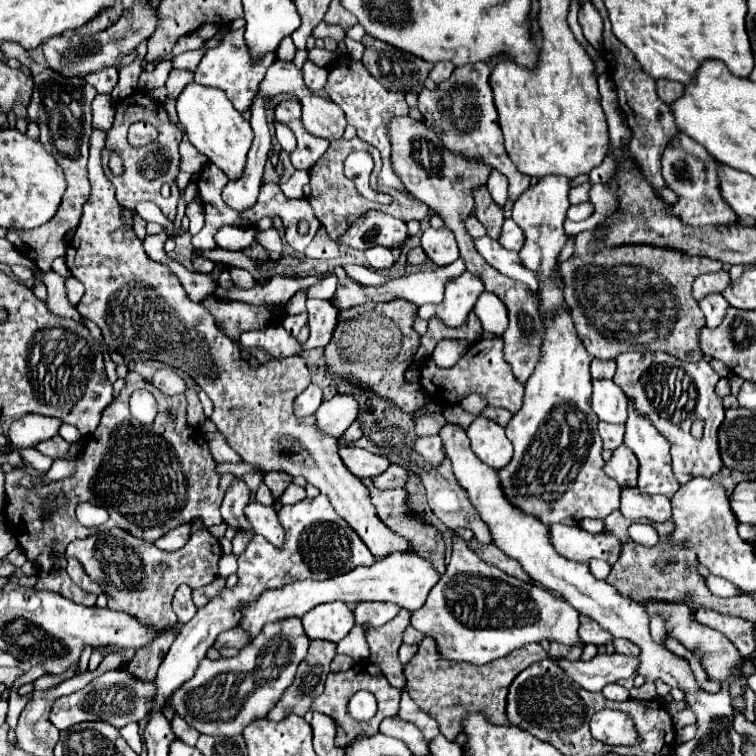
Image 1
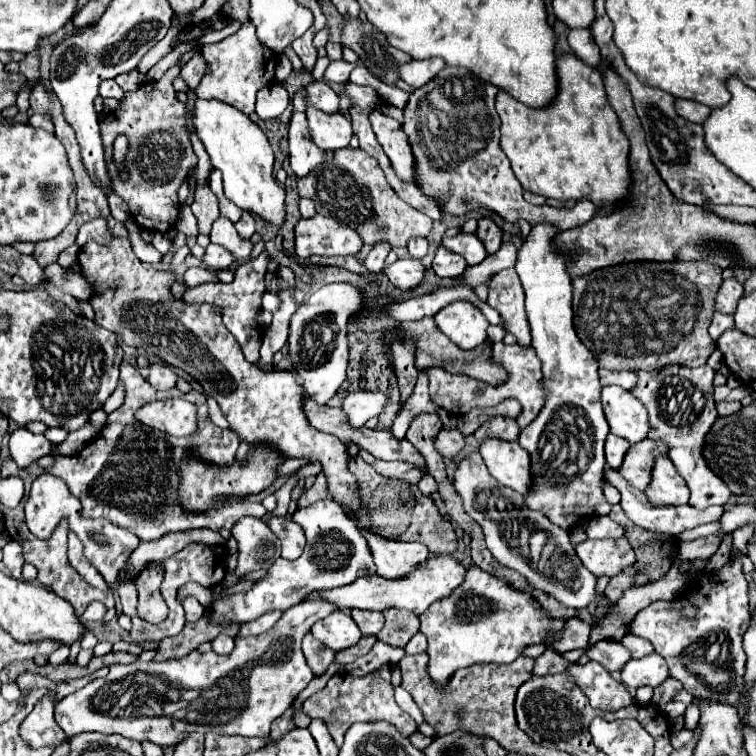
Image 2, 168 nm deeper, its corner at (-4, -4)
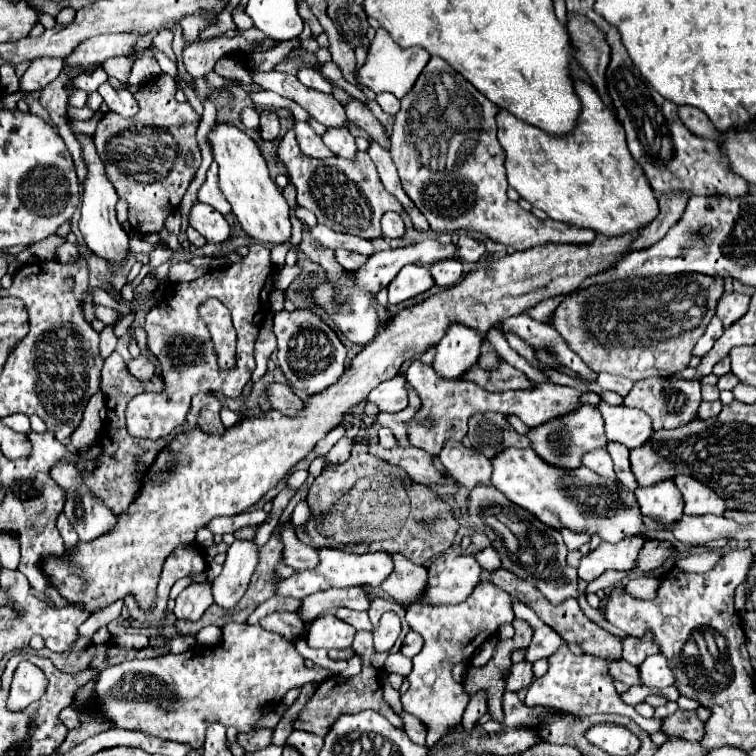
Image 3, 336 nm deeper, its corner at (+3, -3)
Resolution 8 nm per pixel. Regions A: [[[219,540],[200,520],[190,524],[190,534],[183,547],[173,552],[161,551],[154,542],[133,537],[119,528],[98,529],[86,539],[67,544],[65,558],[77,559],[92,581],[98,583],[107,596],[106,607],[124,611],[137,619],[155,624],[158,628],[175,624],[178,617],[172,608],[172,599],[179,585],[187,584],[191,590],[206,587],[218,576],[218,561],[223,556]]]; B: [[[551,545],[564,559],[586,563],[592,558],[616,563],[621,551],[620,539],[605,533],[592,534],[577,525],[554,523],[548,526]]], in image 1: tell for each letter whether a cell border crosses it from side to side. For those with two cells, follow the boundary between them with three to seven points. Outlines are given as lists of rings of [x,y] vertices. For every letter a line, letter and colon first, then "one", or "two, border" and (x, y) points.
A: one
B: one

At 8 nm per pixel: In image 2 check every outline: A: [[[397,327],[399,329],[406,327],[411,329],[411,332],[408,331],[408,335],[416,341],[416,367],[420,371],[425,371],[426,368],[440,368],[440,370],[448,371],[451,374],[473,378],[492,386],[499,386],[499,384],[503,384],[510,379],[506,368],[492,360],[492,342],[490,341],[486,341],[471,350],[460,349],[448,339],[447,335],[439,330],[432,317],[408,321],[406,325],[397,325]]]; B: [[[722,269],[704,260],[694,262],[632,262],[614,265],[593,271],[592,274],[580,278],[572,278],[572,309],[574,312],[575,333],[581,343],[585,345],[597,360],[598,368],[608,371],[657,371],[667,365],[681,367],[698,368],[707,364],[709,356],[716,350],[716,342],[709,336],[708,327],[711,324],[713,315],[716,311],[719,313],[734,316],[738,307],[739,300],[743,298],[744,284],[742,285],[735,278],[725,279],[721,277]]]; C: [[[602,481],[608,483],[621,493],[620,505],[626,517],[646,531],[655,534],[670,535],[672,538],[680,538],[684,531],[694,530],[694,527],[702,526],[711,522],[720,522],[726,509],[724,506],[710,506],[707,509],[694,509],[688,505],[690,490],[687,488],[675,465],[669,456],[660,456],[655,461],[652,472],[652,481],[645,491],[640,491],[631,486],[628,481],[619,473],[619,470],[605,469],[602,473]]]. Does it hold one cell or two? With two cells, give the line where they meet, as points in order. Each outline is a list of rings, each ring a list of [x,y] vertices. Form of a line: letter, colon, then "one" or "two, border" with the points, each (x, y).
A: one
B: two, border (723, 280), (714, 296), (716, 310)
C: two, border (644, 491), (645, 497), (653, 505), (687, 504)

